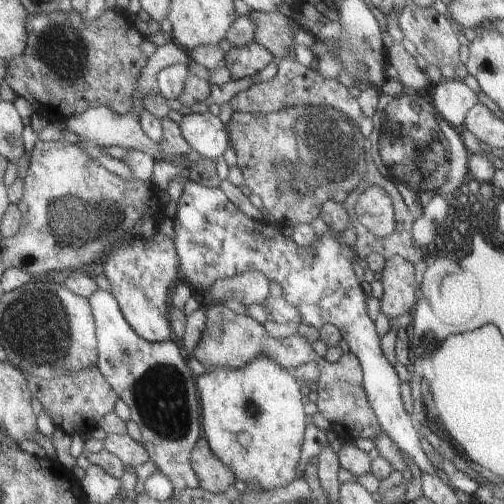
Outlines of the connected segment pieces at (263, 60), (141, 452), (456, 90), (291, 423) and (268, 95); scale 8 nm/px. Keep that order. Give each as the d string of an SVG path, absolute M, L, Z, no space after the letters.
M252 41L248 46L233 46L225 53L225 65L231 72L232 79L240 80L246 76L258 75L260 70L272 62L272 58L273 54L264 46Z
M107 434L103 443L103 449L120 458L126 466L136 467L151 460L145 446L127 434Z
M461 78L446 79L433 89L432 106L436 112L452 127L462 129L466 114L479 102L477 93Z
M260 354L260 356L256 356L254 360L250 360L246 366L242 366L242 368L220 368L219 366L211 366L207 368L204 374L195 377L195 386L198 392L201 408L201 429L203 430L203 435L208 441L209 447L212 449L214 456L216 456L224 466L228 466L228 468L232 469L232 474L236 476L237 483L241 482L244 487L247 488L266 490L288 486L288 484L294 482L296 478L300 479L297 469L300 463L302 441L305 438L305 431L307 430L309 417L304 410L306 401L304 401L304 396L302 396L300 386L298 385L292 370L282 368L278 362L274 362L274 360L268 358L266 354Z
M284 57L274 77L262 82L252 84L250 88L241 90L235 94L228 105L234 112L245 112L256 114L270 114L288 106L328 106L342 112L352 123L358 121L362 116L358 99L350 95L349 88L340 84L338 79L326 79L316 70L315 66L305 66L292 58Z

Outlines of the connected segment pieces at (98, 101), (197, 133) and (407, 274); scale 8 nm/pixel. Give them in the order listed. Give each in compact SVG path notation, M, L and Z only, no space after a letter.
M73 9L29 13L27 50L15 59L4 62L4 82L18 97L24 97L31 104L38 104L40 112L52 118L52 123L65 121L72 114L82 114L90 106L105 106L116 114L126 114L132 107L138 76L148 60L140 48L144 39L129 16L113 9L103 12L92 22L80 20L80 16Z
M210 112L184 115L178 128L190 148L204 158L222 158L224 151L230 147L227 126L218 115Z
M392 256L385 261L380 281L383 286L381 312L389 319L412 310L416 304L414 264L402 256Z

